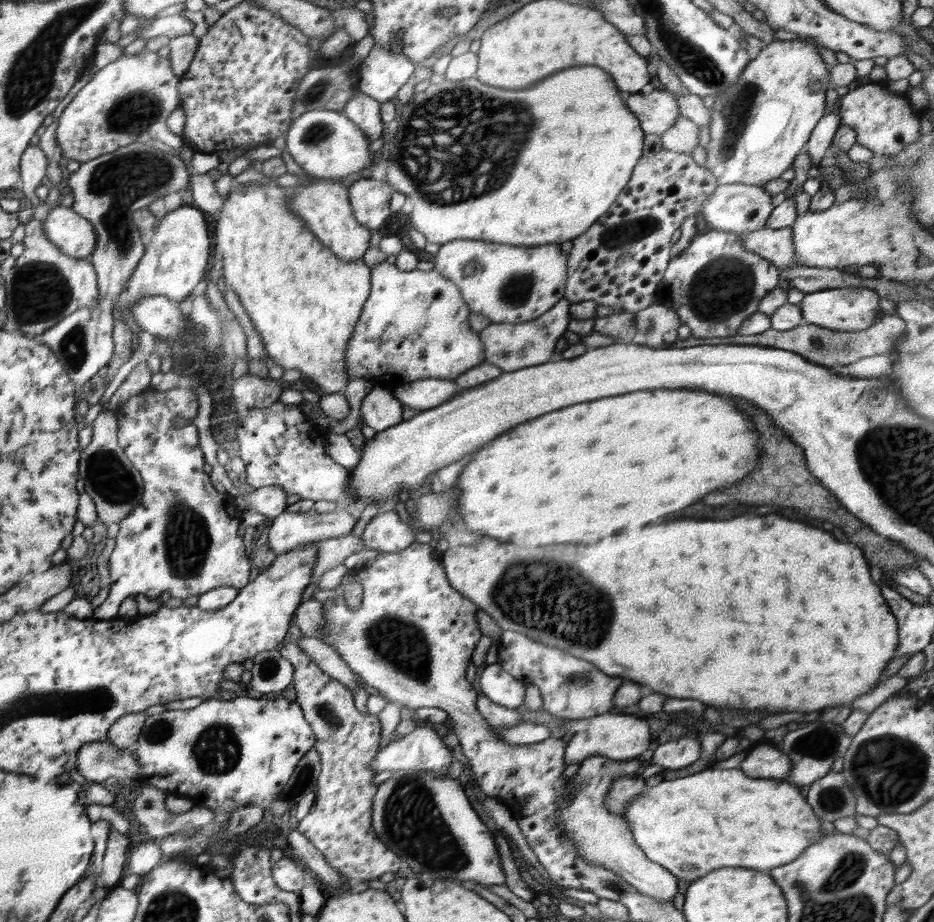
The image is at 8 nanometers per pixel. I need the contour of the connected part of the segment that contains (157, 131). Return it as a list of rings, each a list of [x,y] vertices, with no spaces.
[[[146,48],[134,55],[123,54],[104,66],[85,80],[58,118],[56,142],[64,158],[85,163],[128,145],[150,144],[153,139],[174,150],[182,146],[183,138],[166,125],[168,115],[182,102],[178,95],[180,81],[181,76],[171,69],[170,59]]]

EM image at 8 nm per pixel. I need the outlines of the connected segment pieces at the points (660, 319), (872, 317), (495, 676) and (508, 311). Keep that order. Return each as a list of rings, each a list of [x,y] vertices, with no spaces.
[[[654,303],[637,313],[636,333],[632,343],[658,347],[663,343],[666,332],[677,330],[682,322],[676,312],[669,307]]]
[[[842,287],[806,293],[799,308],[803,321],[810,325],[831,329],[832,331],[853,332],[866,330],[876,323],[881,311],[879,309],[879,296],[875,290],[860,287]]]
[[[498,662],[484,665],[479,673],[482,692],[492,702],[512,709],[522,709],[526,687],[502,670]]]
[[[456,240],[441,245],[435,254],[435,269],[449,278],[460,289],[466,307],[474,313],[482,314],[492,323],[521,324],[529,322],[545,314],[553,308],[565,294],[565,284],[568,278],[568,255],[561,250],[560,244],[550,243],[538,248],[520,248],[508,244],[494,244],[484,240]]]

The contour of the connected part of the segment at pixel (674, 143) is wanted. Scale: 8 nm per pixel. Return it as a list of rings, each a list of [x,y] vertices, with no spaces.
[[[679,116],[670,130],[663,132],[661,139],[664,149],[691,154],[699,145],[699,126],[688,118]]]

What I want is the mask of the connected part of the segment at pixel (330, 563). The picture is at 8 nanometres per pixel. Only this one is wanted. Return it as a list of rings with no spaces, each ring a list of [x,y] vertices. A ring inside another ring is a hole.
[[[351,532],[344,536],[316,541],[317,557],[312,570],[310,585],[317,585],[322,579],[322,573],[330,571],[334,566],[340,566],[348,555],[364,548],[362,536],[355,536]]]

